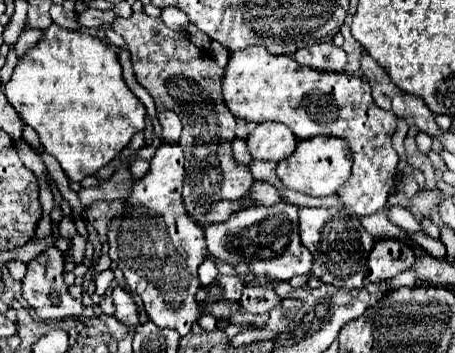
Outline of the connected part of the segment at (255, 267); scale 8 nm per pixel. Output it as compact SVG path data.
M275 203L271 207L247 207L231 215L223 223L205 227L209 257L231 267L245 263L255 277L271 277L289 281L293 275L311 273L311 253L299 239L299 209L291 203Z

